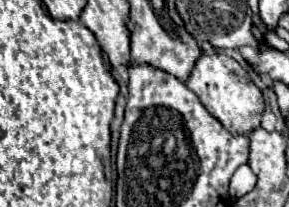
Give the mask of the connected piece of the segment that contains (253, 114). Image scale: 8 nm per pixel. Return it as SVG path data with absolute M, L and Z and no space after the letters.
M203 54L195 66L193 72L189 76L189 80L185 82L201 100L201 104L231 132L231 134L249 134L251 130L259 128L261 122L261 114L265 110L263 104L263 94L261 90L255 86L255 82L249 78L247 70L241 68L231 56L227 54Z

